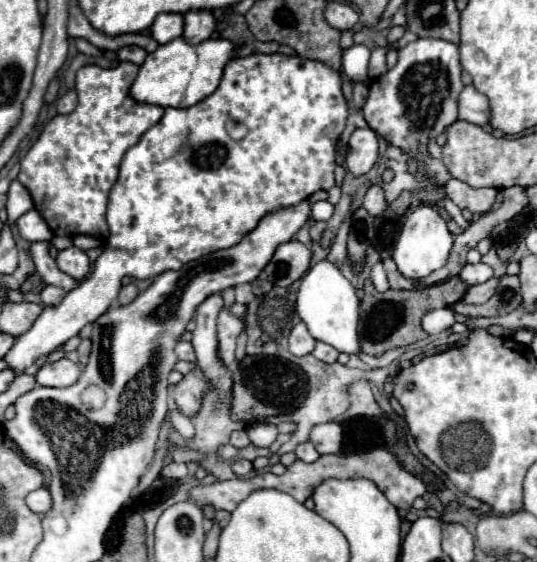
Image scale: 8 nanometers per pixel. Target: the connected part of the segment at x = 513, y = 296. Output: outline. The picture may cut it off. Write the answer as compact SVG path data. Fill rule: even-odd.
M502 276L494 296L484 302L484 304L466 304L466 302L456 302L452 306L454 312L478 318L478 316L498 316L498 314L508 314L520 306L520 280L518 276Z

